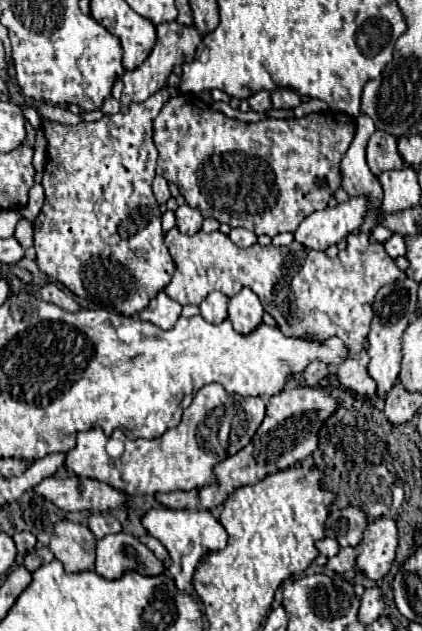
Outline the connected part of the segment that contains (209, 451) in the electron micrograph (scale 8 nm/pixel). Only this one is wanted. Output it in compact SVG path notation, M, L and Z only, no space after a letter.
M210 383L204 385L192 405L188 409L184 409L182 421L178 427L168 429L164 435L156 437L156 439L134 439L128 441L124 439L124 453L120 459L112 459L106 453L106 441L108 437L104 435L102 429L90 429L86 433L78 433L76 435L76 447L72 451L66 453L66 461L64 467L78 475L78 477L90 477L90 479L98 479L98 481L106 481L108 485L126 491L128 495L156 495L156 493L170 493L170 491L190 491L196 487L206 487L210 483L214 483L214 465L224 461L230 455L236 455L242 447L246 447L246 443L252 439L252 435L256 433L256 429L260 427L264 419L264 401L260 397L240 397L240 395L228 395L224 391L222 385L218 383Z

